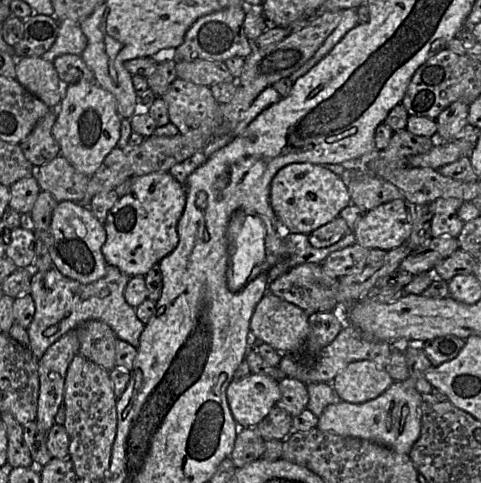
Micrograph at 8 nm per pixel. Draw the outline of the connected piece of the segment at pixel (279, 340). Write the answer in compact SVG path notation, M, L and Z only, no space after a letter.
M266 292L250 320L254 340L266 343L280 353L297 349L309 334L309 314L303 309Z

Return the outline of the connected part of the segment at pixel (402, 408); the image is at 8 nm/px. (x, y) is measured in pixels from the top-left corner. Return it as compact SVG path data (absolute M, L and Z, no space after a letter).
M411 378L394 381L387 390L372 400L358 404L340 401L328 405L318 417L316 427L342 436L370 440L409 455L420 436L421 395Z

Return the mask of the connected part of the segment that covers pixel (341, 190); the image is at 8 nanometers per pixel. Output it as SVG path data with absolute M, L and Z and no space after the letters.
M290 163L277 171L270 184L270 204L285 232L309 234L338 217L341 210L350 203L351 197L344 180L320 164Z

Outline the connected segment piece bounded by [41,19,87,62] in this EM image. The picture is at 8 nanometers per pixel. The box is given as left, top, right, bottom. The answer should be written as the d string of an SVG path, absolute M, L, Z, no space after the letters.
M73 20L58 22L59 33L51 48L41 57L49 62L63 54L82 55L87 46L87 37L83 33L80 23Z

